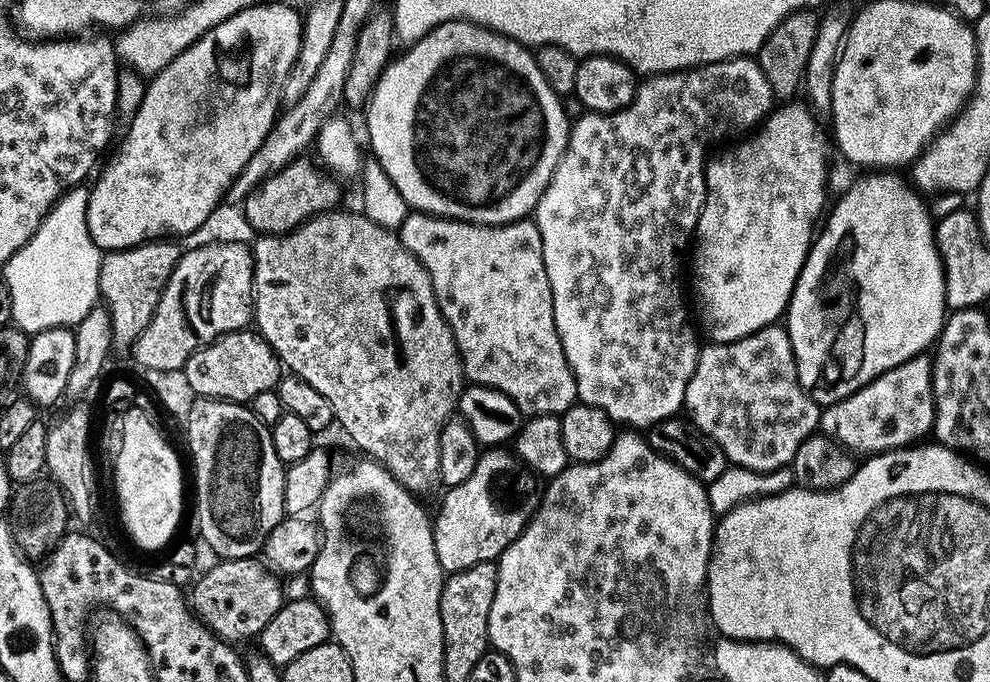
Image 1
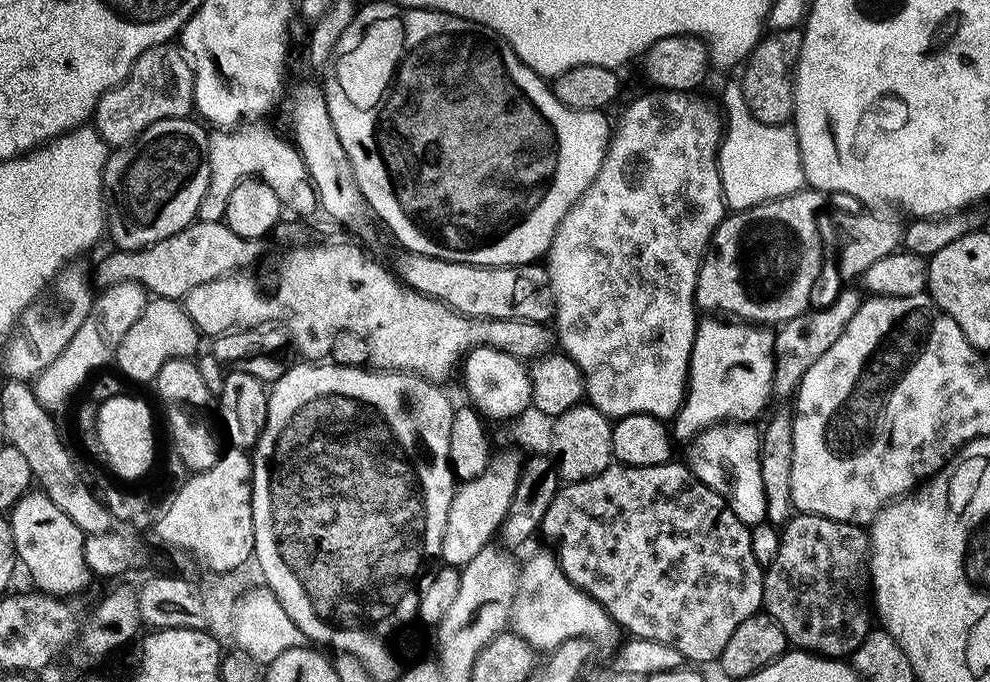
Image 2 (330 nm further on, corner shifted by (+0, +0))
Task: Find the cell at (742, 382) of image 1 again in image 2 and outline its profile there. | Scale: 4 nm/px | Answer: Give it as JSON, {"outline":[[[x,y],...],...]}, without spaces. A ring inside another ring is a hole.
{"outline":[[[725,422],[707,428],[698,436],[701,462],[706,467],[713,468],[714,471],[721,472],[722,475],[732,479],[728,484],[729,493],[727,492],[732,509],[736,511],[738,519],[749,526],[765,523],[768,515],[768,503],[764,497],[764,483],[760,469],[762,436],[752,427],[753,425],[748,422]]]}

